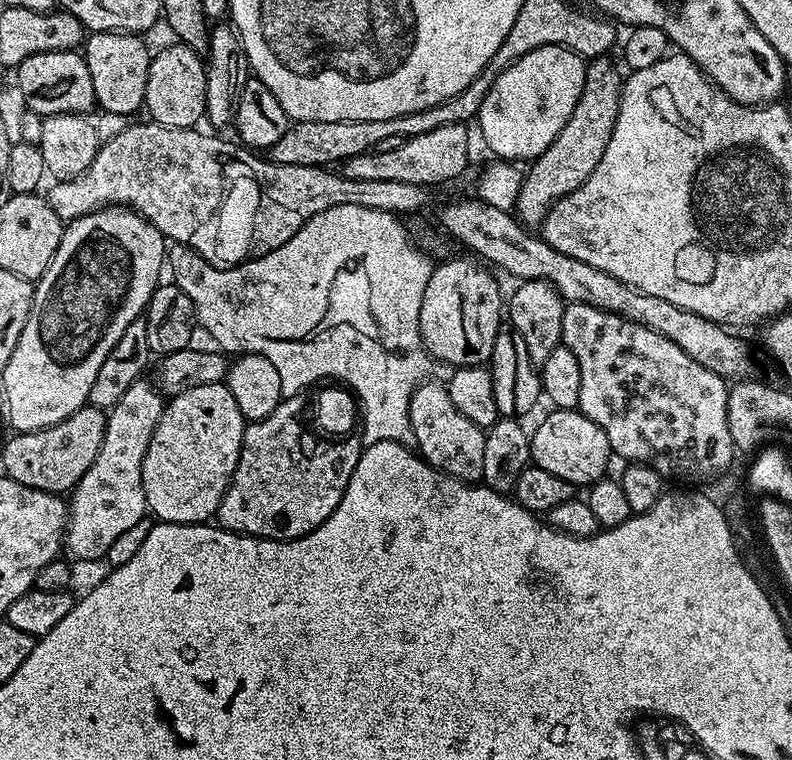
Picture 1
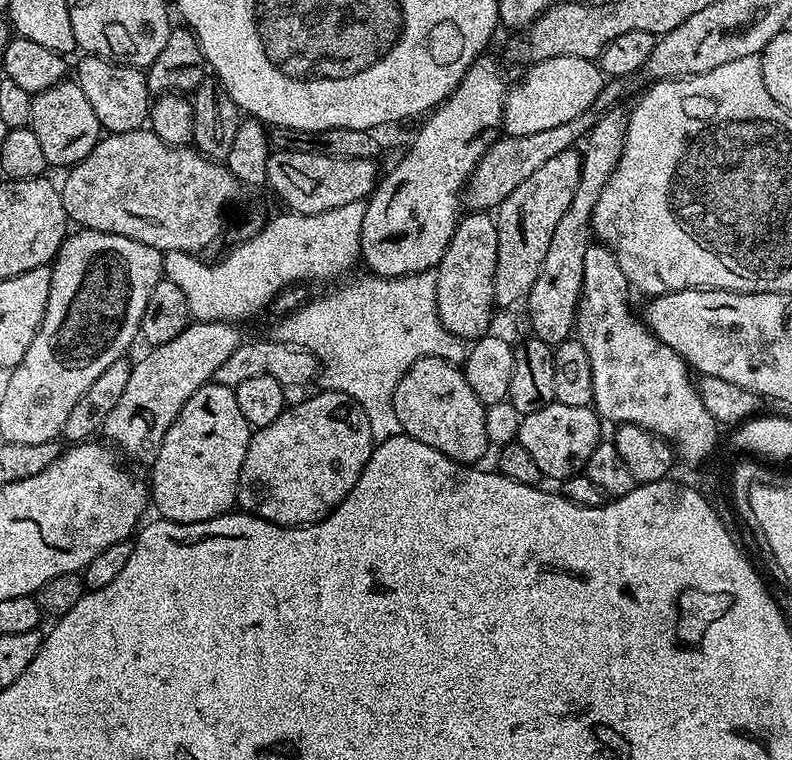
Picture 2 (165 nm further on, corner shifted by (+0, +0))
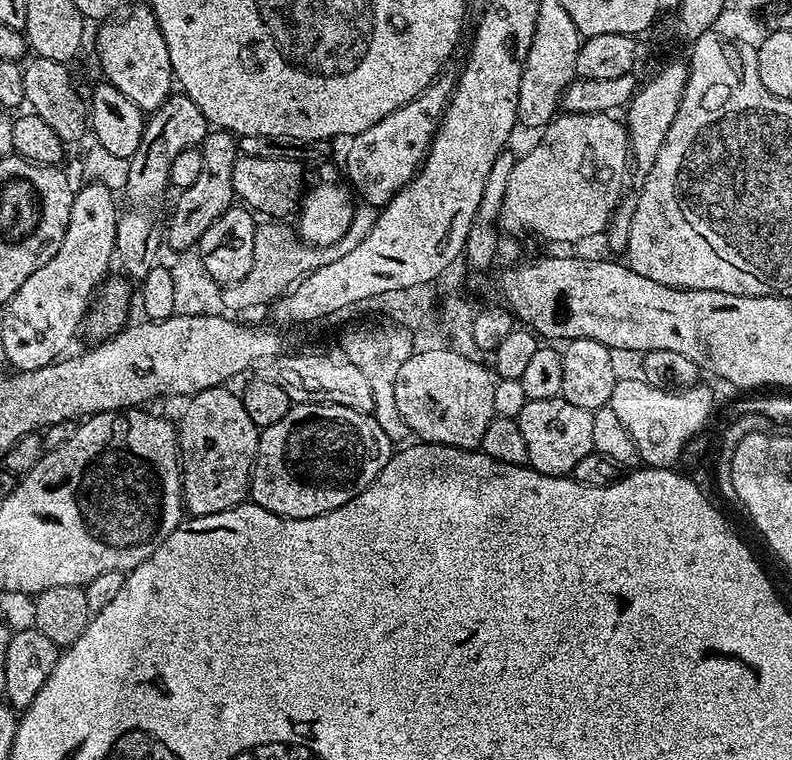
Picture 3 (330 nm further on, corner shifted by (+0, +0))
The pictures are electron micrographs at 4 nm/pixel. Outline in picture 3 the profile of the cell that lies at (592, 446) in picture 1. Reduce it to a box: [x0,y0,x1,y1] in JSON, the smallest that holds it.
[515,395,594,476]

